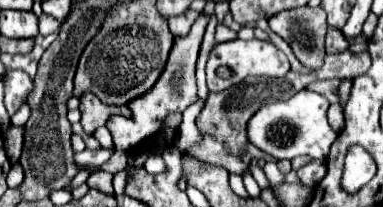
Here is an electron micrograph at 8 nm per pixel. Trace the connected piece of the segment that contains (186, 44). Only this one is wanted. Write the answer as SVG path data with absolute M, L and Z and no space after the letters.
M200 16L190 34L184 38L176 38L174 46L172 46L172 54L168 58L168 66L164 68L164 74L160 76L160 82L156 82L156 86L152 86L152 90L148 90L148 94L132 100L128 104L128 108L132 110L132 116L110 116L106 122L106 128L110 130L116 151L113 156L102 166L87 166L85 167L90 173L99 170L115 174L123 171L127 166L128 150L132 150L132 146L138 146L144 138L150 138L152 134L156 134L156 130L160 128L162 120L172 114L172 112L184 112L196 98L196 76L194 76L194 66L196 66L196 58L198 58L198 50L200 50L200 42L204 36L204 28L208 24L208 16Z

